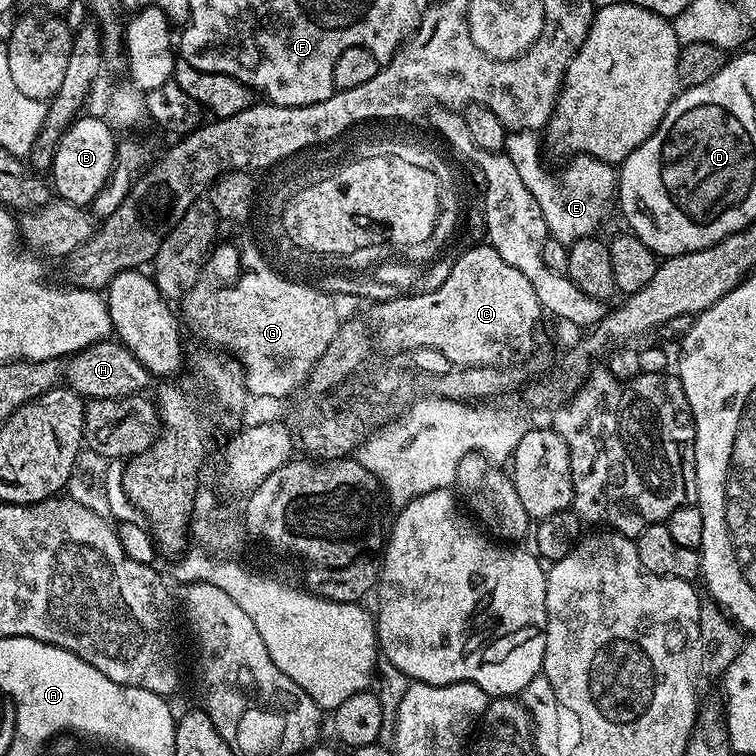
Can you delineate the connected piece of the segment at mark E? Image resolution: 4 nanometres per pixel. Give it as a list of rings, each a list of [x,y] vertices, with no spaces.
[[[509,131],[503,151],[510,162],[514,162],[522,182],[526,182],[526,190],[534,194],[534,202],[538,202],[538,210],[542,210],[542,218],[546,218],[549,237],[571,246],[576,240],[597,235],[601,231],[600,223],[611,214],[612,208],[614,212],[618,200],[617,169],[593,156],[576,154],[571,157],[568,184],[560,184],[559,178],[544,165],[536,139],[538,136],[534,132]]]

